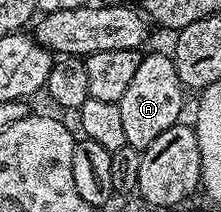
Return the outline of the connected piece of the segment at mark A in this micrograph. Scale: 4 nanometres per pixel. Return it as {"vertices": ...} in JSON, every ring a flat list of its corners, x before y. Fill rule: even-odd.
{"vertices":[[155,52,152,56,144,55,137,66,137,74,133,74,125,94,119,99,119,109,128,148,144,149,165,134,169,126,180,123,184,115,183,95,185,89,175,69,175,61,170,55,162,56]]}

